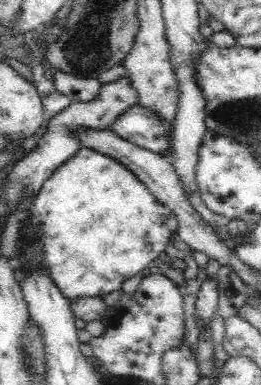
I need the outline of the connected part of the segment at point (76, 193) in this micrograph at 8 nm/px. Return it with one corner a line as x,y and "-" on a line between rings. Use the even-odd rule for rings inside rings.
89,148
79,149
74,157
55,170
43,183
42,189
29,207
32,219
21,227
21,235
17,239
17,254
30,254
33,247
39,247
43,252
39,261
41,268
49,272
69,305
83,296
101,298
121,290
127,279
157,260
178,229
178,220
173,211
157,201
131,170
104,153
-
26,237
31,237
31,243
26,243

